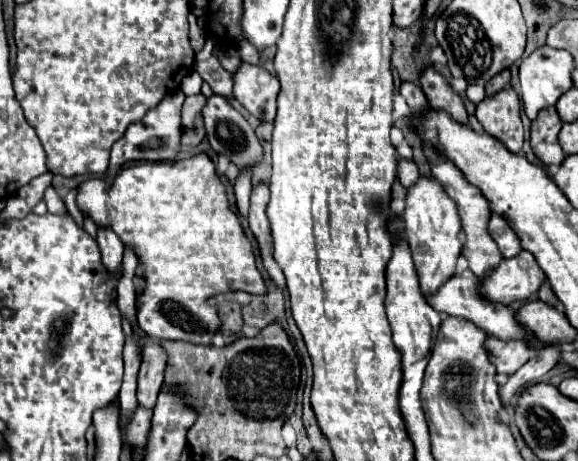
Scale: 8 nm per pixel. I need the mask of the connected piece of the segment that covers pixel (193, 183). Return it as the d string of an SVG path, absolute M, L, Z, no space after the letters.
M206 153L184 161L144 161L126 167L116 177L112 189L108 189L102 179L88 179L78 189L78 207L82 213L88 213L96 225L112 225L112 231L122 243L134 247L140 263L146 265L146 291L140 295L138 325L154 339L210 345L214 333L218 333L222 325L216 305L208 305L210 297L228 291L246 291L252 295L266 293L252 243L244 235L238 215L230 209L226 187Z

